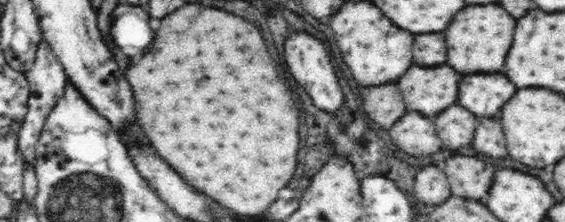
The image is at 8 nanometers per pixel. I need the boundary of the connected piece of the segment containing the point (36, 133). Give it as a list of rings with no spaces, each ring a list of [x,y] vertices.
[[[41,41],[38,45],[33,67],[24,74],[29,82],[30,96],[27,114],[25,114],[23,123],[18,129],[17,147],[23,156],[26,168],[34,167],[36,163],[36,143],[41,135],[41,131],[43,131],[45,120],[50,112],[53,111],[53,107],[55,107],[60,97],[63,97],[64,89],[69,85],[69,81],[64,72],[64,67],[45,41]]]

